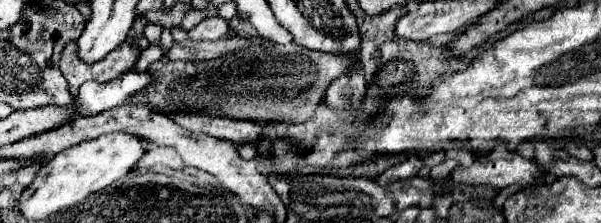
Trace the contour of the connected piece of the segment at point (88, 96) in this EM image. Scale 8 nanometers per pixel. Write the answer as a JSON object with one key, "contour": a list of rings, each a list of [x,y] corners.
{"contour":[[[134,69],[126,71],[114,81],[108,83],[96,83],[86,81],[80,87],[80,95],[76,97],[74,107],[82,117],[86,115],[98,115],[106,109],[126,105],[138,91],[142,91],[152,81],[150,73],[136,73]]]}

